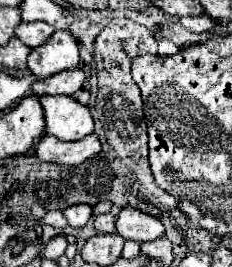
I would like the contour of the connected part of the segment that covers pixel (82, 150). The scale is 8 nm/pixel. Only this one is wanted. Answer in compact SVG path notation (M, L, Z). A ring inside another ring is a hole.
M96 134L84 136L78 142L60 142L58 138L44 136L36 144L36 156L44 162L56 162L64 166L78 166L80 162L96 156L100 152L100 142Z

